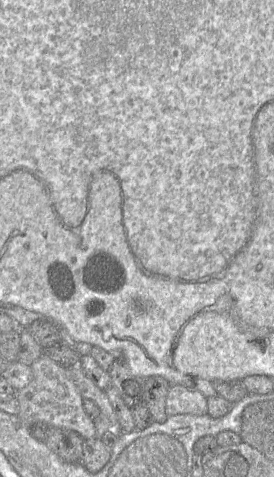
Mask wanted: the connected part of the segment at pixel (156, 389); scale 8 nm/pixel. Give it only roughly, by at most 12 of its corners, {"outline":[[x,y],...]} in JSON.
{"outline":[[119,358],[108,372],[126,406],[144,404],[164,422],[171,385],[160,376],[137,376]]}

